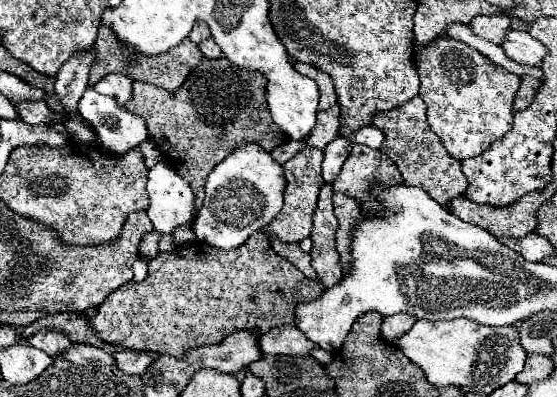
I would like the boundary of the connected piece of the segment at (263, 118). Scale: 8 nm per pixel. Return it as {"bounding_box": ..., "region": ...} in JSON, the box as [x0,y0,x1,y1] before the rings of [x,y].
{"bounding_box":[125,59,285,211],"region":[[[203,59],[181,85],[169,93],[159,85],[133,81],[133,97],[125,105],[137,117],[143,117],[149,137],[159,147],[169,167],[189,183],[195,193],[195,211],[203,207],[203,187],[207,173],[243,143],[257,143],[265,151],[285,141],[285,133],[273,123],[265,101],[265,77],[261,73],[235,67],[229,59]]]}

